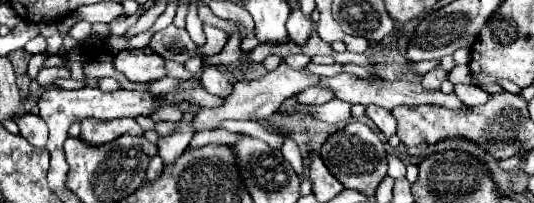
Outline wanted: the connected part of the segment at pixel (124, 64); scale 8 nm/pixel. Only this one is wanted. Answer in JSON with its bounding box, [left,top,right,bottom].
[115,48,165,82]

